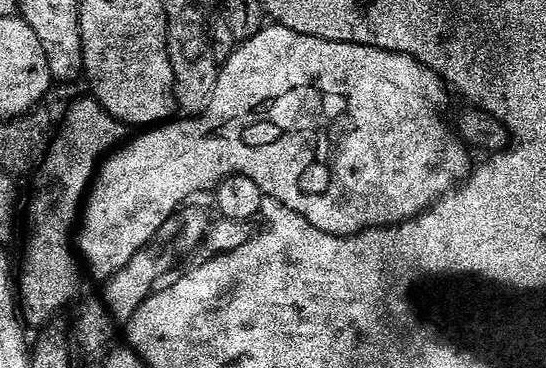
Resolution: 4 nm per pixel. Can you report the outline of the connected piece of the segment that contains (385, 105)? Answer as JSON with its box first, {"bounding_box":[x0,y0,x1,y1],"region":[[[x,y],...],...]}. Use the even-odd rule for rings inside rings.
{"bounding_box":[16,24,472,318],"region":[[[264,24],[259,28],[251,38],[241,39],[235,45],[234,51],[219,65],[218,75],[216,76],[216,84],[212,88],[212,96],[208,100],[208,104],[202,109],[202,113],[197,116],[186,116],[181,120],[183,122],[174,122],[175,120],[167,120],[157,128],[142,128],[137,132],[131,132],[123,123],[114,118],[101,104],[98,103],[93,97],[85,96],[86,98],[78,98],[66,110],[66,115],[62,118],[62,127],[58,130],[58,135],[53,135],[52,141],[49,143],[48,149],[44,154],[44,163],[46,162],[46,178],[50,183],[46,186],[46,191],[43,192],[42,198],[46,203],[43,204],[42,210],[38,210],[34,214],[34,219],[30,222],[30,235],[26,238],[26,247],[22,250],[22,275],[17,275],[16,278],[16,294],[20,299],[22,297],[22,304],[20,300],[20,310],[23,315],[27,314],[30,318],[50,318],[57,312],[61,306],[66,306],[78,294],[78,285],[82,282],[82,266],[78,263],[78,254],[74,251],[74,238],[78,241],[78,250],[82,253],[82,258],[86,262],[91,262],[94,265],[94,270],[103,276],[111,276],[117,273],[118,270],[124,268],[130,261],[132,256],[138,250],[149,247],[151,245],[154,233],[169,220],[170,217],[175,217],[176,211],[181,207],[185,198],[190,193],[200,193],[202,191],[209,191],[211,188],[218,185],[219,182],[229,179],[235,174],[243,174],[248,176],[248,180],[256,180],[256,184],[262,189],[263,195],[267,198],[275,198],[280,200],[280,204],[284,204],[288,208],[292,208],[296,212],[300,212],[300,216],[304,216],[304,220],[308,220],[312,224],[316,224],[316,228],[320,228],[329,234],[359,234],[361,230],[370,230],[373,226],[397,226],[399,222],[408,222],[410,219],[416,217],[418,214],[423,214],[429,206],[433,206],[439,198],[445,197],[456,186],[466,181],[471,169],[472,161],[470,162],[471,151],[452,133],[451,127],[445,126],[440,119],[434,118],[434,106],[438,106],[442,102],[442,89],[443,83],[440,81],[437,74],[433,70],[429,70],[421,62],[417,62],[410,54],[397,54],[395,50],[385,50],[384,48],[376,48],[375,46],[365,46],[359,42],[337,42],[336,40],[324,40],[320,36],[308,36],[304,32],[296,32],[287,26],[280,26],[277,24]]]}

